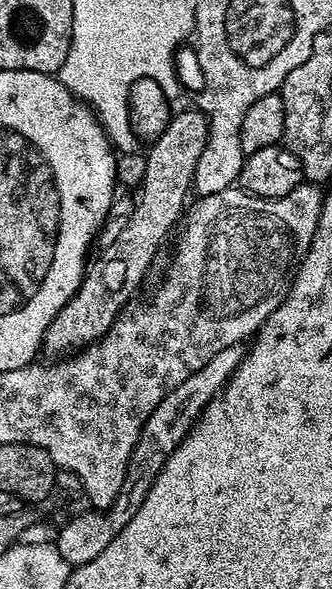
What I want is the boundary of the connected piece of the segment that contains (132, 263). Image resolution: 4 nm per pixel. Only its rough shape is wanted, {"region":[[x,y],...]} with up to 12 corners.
{"region":[[173,113],[140,203],[46,328],[49,359],[99,340],[177,229],[208,117]]}

